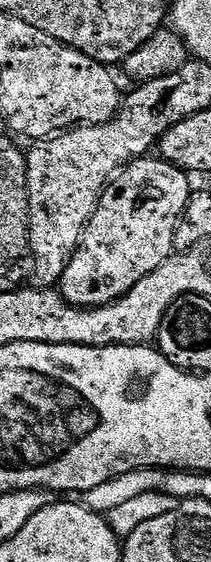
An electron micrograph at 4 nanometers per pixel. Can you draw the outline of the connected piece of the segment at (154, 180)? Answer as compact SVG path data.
M160 156L136 158L119 171L100 193L100 201L92 213L80 244L72 253L72 259L64 266L58 283L58 293L71 306L91 308L116 302L123 294L130 292L134 284L154 272L165 261L173 257L176 244L176 228L180 225L188 208L190 189L189 175Z

